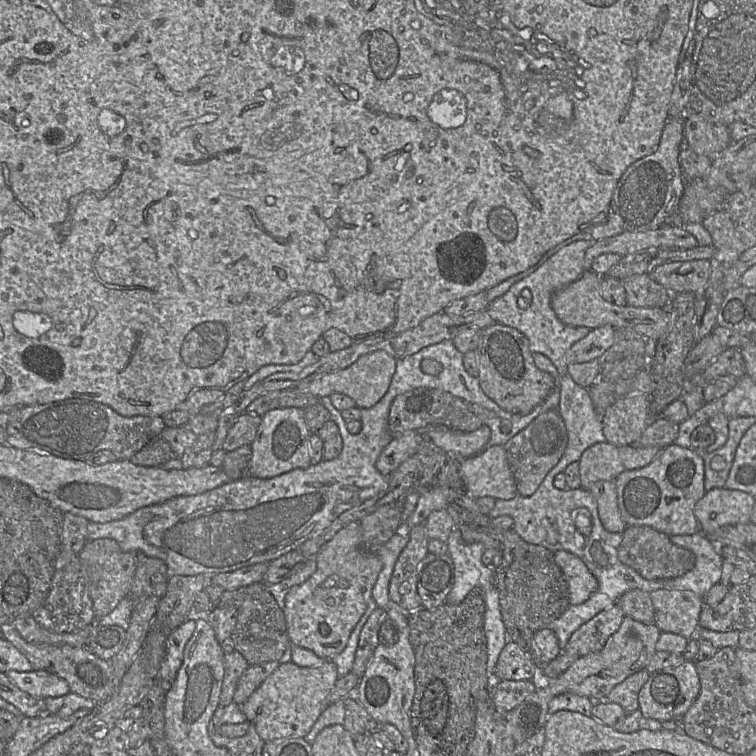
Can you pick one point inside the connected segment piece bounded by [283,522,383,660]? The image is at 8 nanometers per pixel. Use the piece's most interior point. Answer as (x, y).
(321, 613)

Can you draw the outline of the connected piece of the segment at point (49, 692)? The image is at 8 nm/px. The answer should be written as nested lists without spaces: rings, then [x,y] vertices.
[[[11,670],[5,674],[19,689],[36,698],[60,697],[71,692],[64,679],[46,671]]]

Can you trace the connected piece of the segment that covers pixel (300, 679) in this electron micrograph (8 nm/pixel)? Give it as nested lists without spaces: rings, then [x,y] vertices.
[[[332,661],[310,667],[293,662],[280,663],[240,706],[264,742],[305,737],[329,706],[328,697],[338,678],[337,666]]]

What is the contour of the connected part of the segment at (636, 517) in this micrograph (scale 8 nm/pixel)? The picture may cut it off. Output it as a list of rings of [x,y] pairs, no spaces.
[[[673,443],[661,450],[648,465],[627,470],[615,479],[618,506],[625,523],[654,528],[668,536],[692,535],[700,532],[694,515],[696,503],[705,495],[704,460],[693,448]]]

